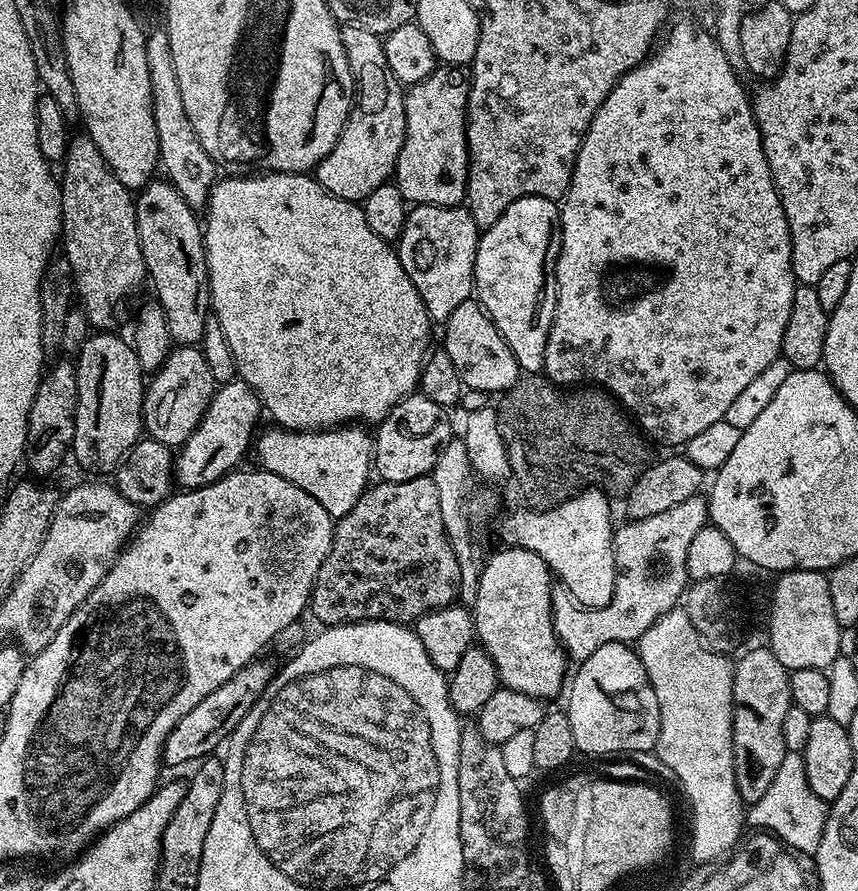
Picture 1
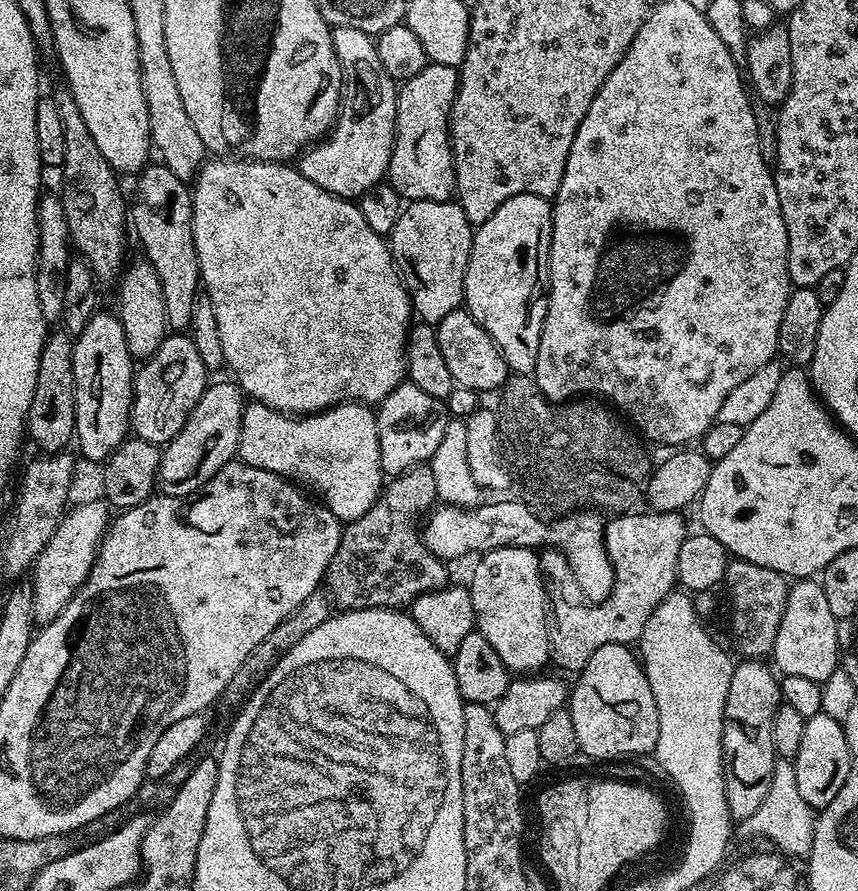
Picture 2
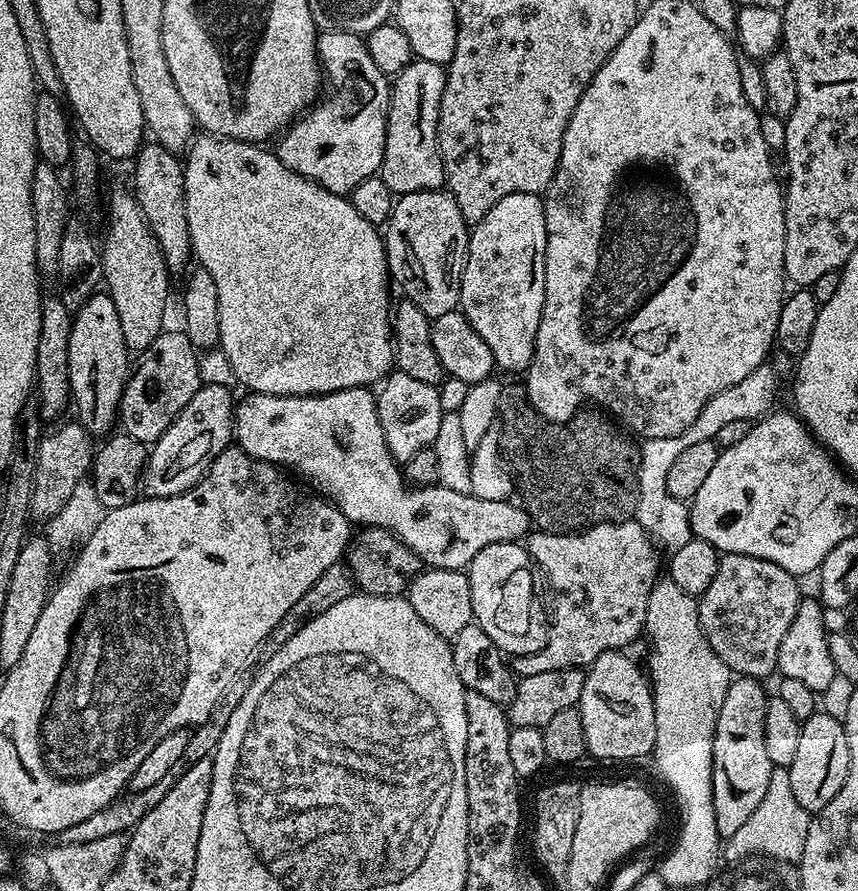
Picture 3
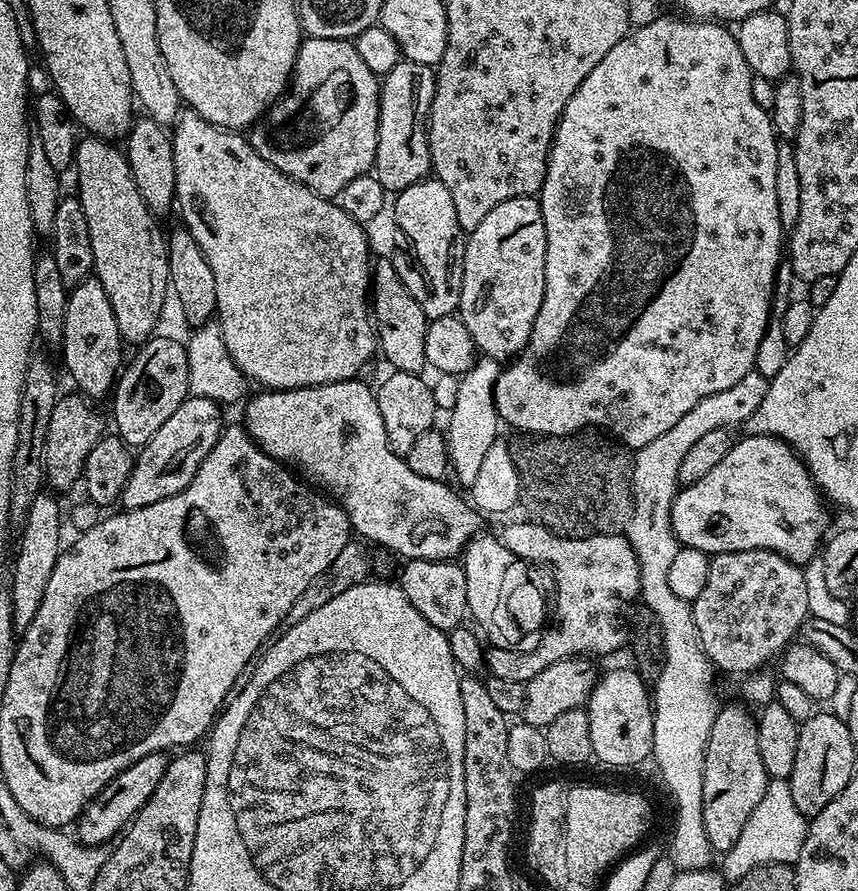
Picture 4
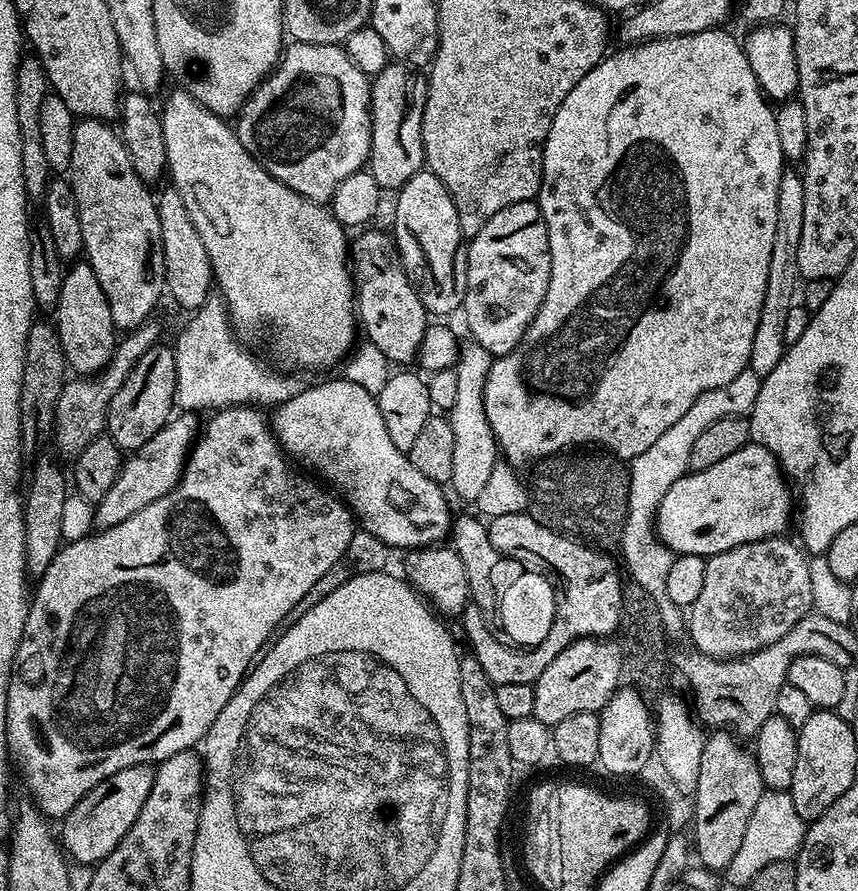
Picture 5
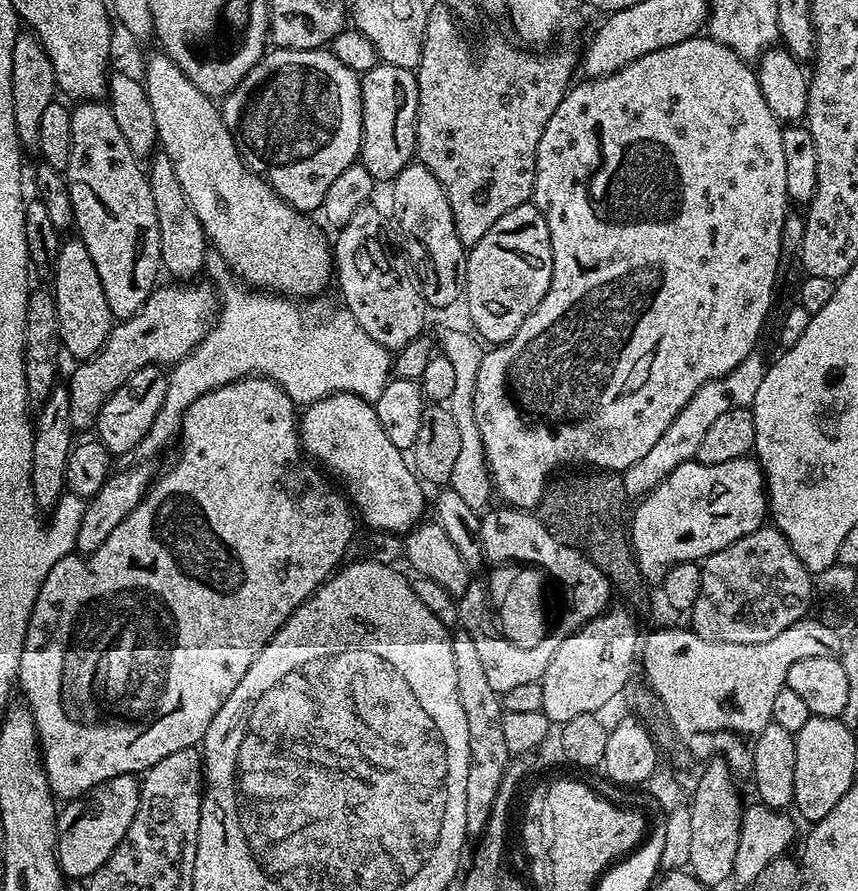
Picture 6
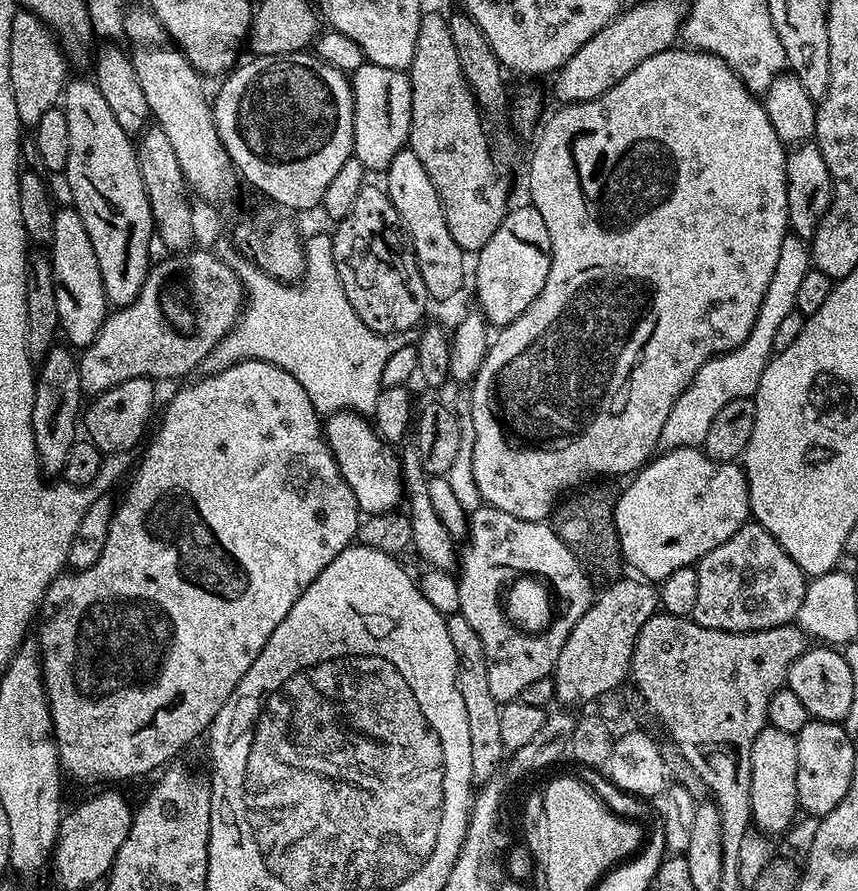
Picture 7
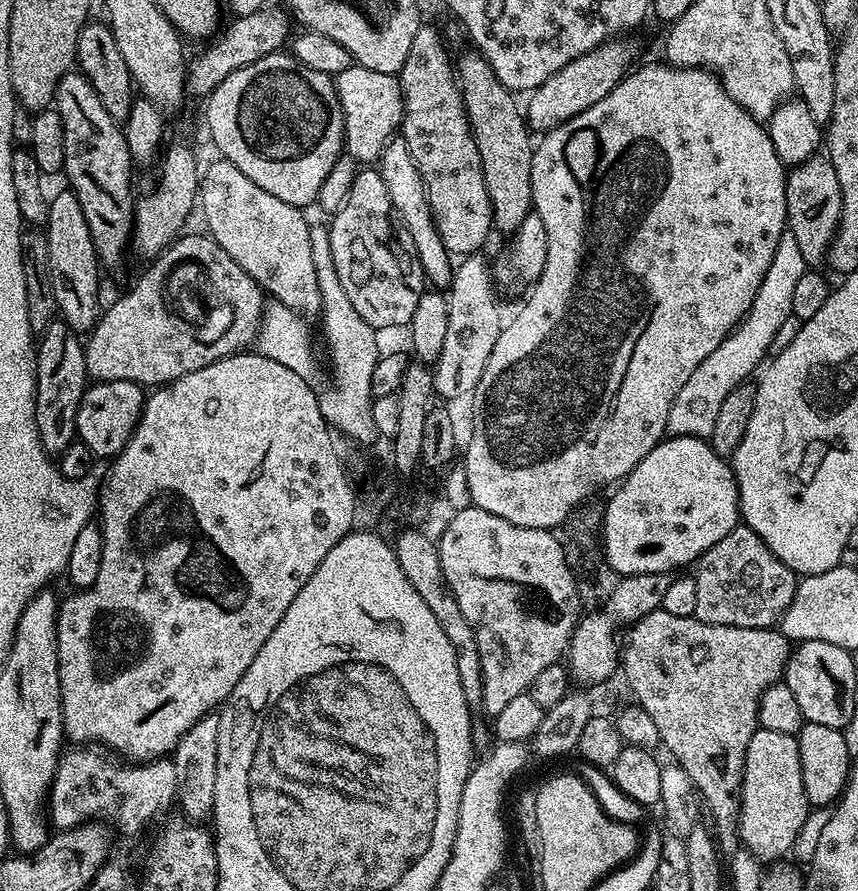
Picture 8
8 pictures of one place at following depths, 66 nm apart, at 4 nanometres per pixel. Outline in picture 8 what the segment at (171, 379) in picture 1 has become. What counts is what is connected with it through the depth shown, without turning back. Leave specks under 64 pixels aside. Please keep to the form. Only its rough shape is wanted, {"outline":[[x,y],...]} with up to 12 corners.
{"outline":[[125,380],[89,383],[76,434],[114,458],[140,420],[146,392]]}

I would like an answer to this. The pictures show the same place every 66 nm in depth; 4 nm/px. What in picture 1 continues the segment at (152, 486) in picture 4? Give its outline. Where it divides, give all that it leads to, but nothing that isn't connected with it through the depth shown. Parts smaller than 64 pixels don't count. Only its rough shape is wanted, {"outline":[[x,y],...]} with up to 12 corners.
{"outline":[[239,378],[217,387],[175,453],[181,489],[221,480],[249,455],[262,417]]}

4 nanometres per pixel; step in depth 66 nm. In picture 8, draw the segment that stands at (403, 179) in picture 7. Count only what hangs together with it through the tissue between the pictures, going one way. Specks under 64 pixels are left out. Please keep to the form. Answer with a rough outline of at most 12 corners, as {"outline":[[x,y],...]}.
{"outline":[[393,136],[378,170],[414,238],[425,281],[452,282],[454,260],[430,214],[406,138]]}

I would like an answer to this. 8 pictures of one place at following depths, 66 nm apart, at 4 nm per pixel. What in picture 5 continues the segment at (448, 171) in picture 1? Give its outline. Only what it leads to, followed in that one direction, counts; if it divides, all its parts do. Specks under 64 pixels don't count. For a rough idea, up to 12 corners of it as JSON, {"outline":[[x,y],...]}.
{"outline":[[390,62],[372,85],[367,171],[399,190],[425,167],[428,81]]}

